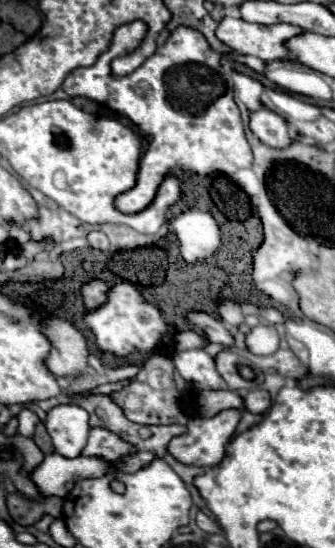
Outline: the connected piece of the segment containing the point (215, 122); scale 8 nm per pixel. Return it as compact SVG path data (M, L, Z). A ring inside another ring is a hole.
M141 22L119 26L107 52L101 54L91 68L73 70L61 86L69 96L95 100L121 116L127 116L142 134L149 137L147 150L139 160L137 184L115 200L115 206L125 214L145 210L153 202L159 184L173 170L189 170L199 176L211 172L231 176L241 168L249 168L253 162L241 112L233 100L233 86L223 74L219 62L221 56L209 46L201 32L189 26L177 26L167 42L137 70L117 78L111 74L111 60L135 50L141 44L143 34L145 26Z

